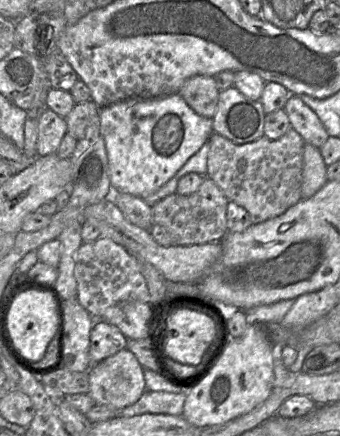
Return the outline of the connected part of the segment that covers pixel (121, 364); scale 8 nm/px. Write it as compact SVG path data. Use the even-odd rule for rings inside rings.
M127 348L92 365L89 373L89 395L97 405L108 405L118 410L136 403L146 391L144 369Z

